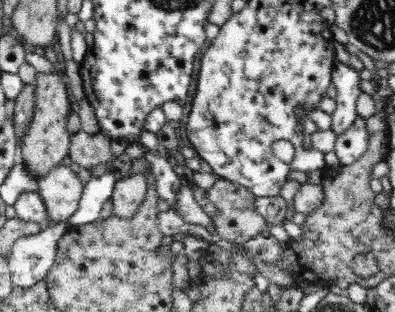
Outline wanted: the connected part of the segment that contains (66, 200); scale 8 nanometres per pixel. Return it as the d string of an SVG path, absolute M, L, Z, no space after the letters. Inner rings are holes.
M63 165L40 178L37 193L45 203L47 221L65 221L73 216L83 196L84 186L78 176Z

